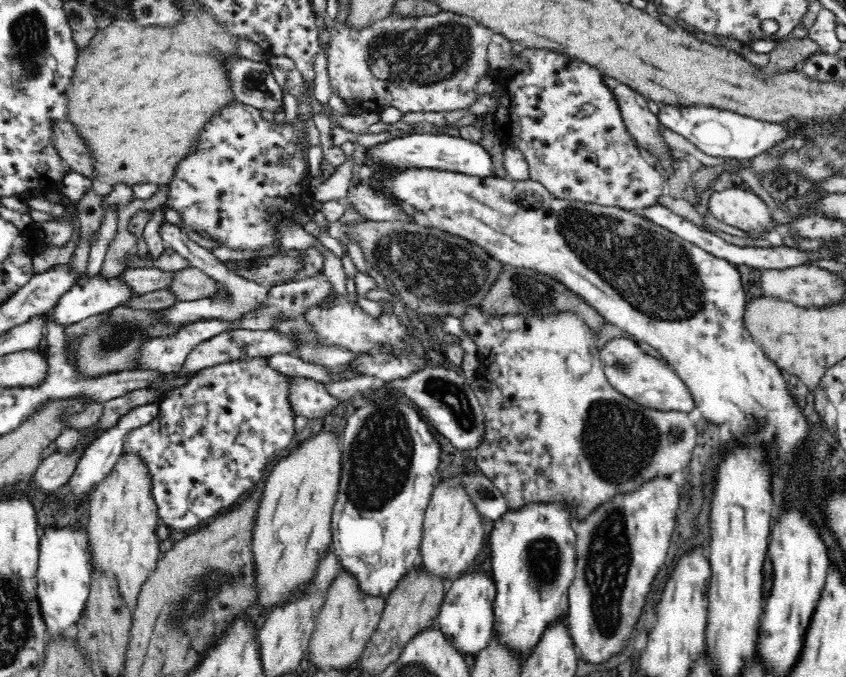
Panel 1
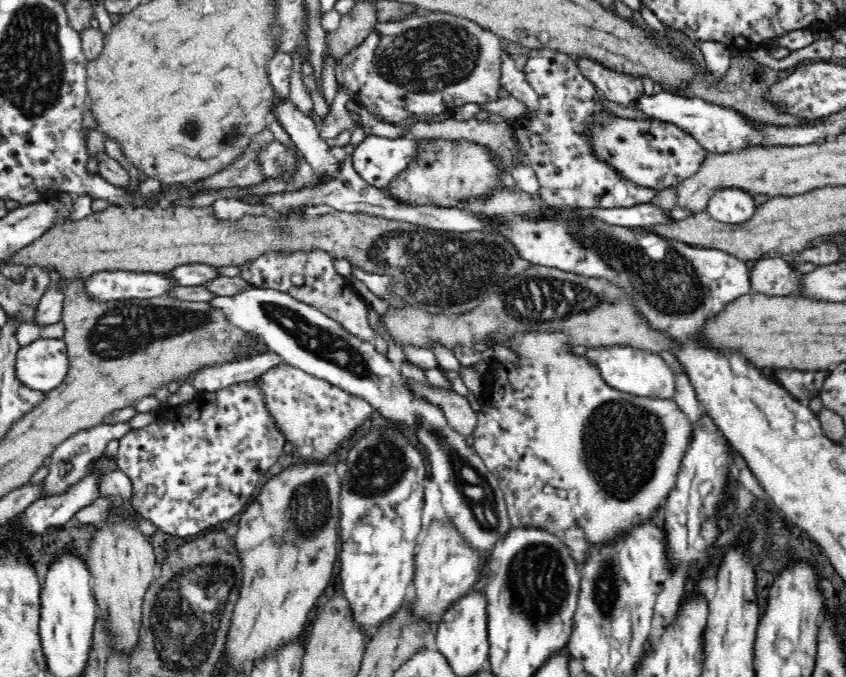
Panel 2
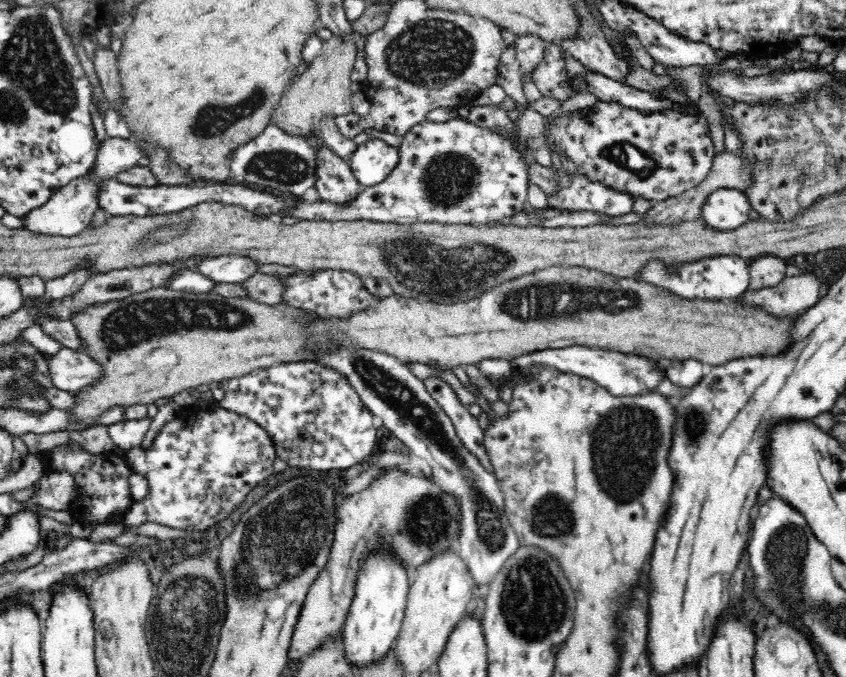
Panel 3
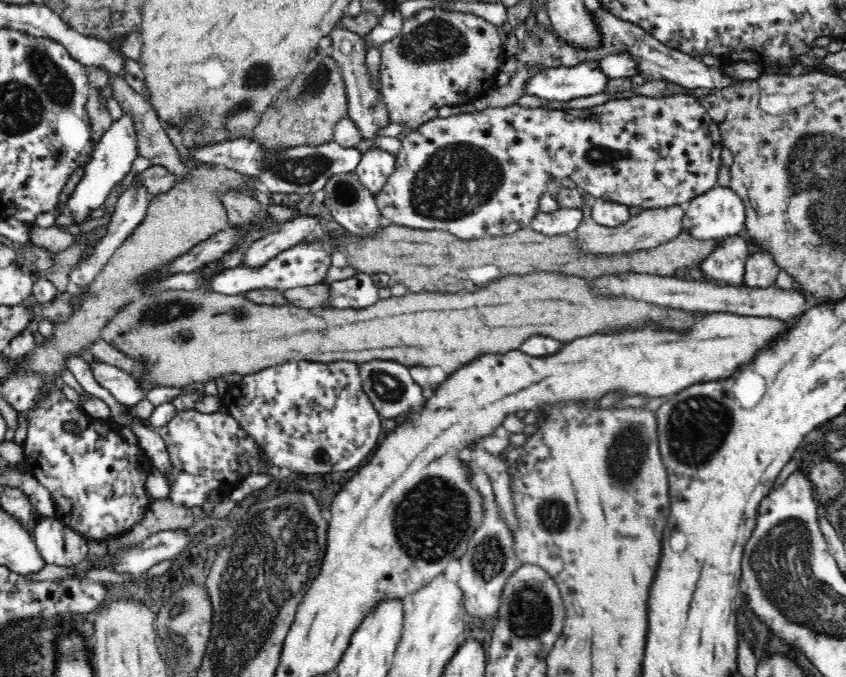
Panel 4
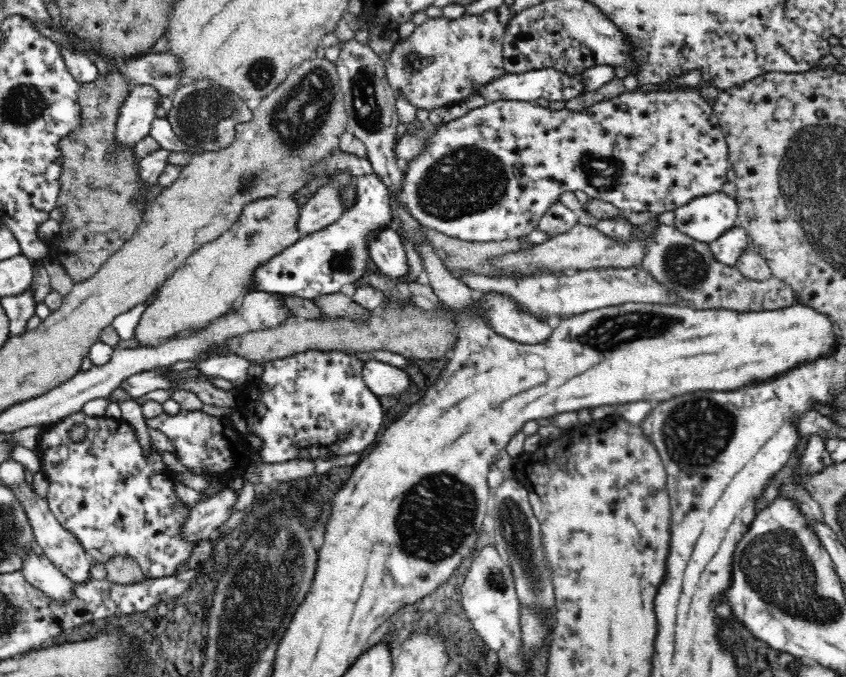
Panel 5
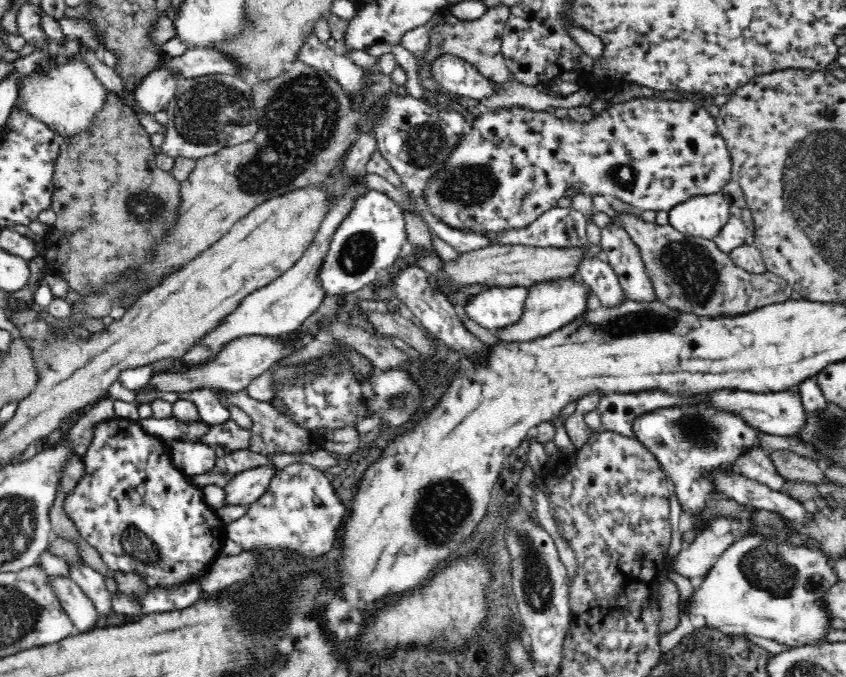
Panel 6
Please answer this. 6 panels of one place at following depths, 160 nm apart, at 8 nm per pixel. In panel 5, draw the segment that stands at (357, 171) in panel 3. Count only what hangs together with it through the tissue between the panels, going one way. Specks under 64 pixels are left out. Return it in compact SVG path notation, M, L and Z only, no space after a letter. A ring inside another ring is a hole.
M375 172L355 178L354 183L357 186L357 199L349 212L344 212L342 217L326 228L302 236L298 242L254 268L252 282L246 288L247 294L258 291L311 299L339 292L344 284L355 285L356 280L366 274L369 257L366 236L382 228L382 224L391 224L388 205L390 189Z

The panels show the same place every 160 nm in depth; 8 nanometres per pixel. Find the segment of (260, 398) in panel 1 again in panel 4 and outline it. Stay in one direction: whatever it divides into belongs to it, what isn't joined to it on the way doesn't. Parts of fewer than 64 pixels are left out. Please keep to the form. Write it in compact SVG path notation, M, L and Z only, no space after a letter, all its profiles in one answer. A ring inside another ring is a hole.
M194 409L177 413L159 429L169 455L170 468L164 474L169 487L166 499L176 506L203 508L215 490L229 496L238 482L252 474L270 475L263 468L272 465L261 446L250 437L228 412L197 412Z

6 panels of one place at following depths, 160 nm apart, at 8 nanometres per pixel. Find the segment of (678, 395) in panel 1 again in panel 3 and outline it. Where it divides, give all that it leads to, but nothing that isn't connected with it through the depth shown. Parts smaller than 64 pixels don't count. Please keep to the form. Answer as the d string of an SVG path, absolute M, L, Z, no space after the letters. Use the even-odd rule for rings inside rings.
M574 345L563 349L544 349L533 351L523 356L510 360L512 368L528 367L532 364L540 366L552 366L564 373L574 373L585 376L600 386L603 386L614 396L632 396L648 392L654 392L657 386L666 379L663 366L659 366L655 360L636 354L625 354L617 350L606 350L598 346Z

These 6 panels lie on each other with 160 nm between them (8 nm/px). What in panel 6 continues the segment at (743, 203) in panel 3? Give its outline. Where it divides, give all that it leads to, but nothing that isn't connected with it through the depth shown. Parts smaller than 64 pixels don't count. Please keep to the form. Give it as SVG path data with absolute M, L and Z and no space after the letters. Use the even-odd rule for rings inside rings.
M722 193L694 196L668 211L669 223L682 234L713 240L731 217L730 205Z

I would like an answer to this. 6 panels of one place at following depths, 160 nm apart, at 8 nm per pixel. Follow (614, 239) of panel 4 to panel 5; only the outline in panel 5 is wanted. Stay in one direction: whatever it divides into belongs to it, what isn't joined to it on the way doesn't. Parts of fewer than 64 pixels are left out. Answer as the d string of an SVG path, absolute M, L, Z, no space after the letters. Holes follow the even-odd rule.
M661 213L646 223L633 226L630 238L620 242L611 236L606 236L597 227L577 222L566 232L554 235L550 240L534 245L527 251L513 252L498 257L493 266L501 268L503 272L521 272L528 274L532 270L570 270L573 272L595 268L630 268L640 266L646 254L647 244L653 239L655 228L662 225L659 219Z

